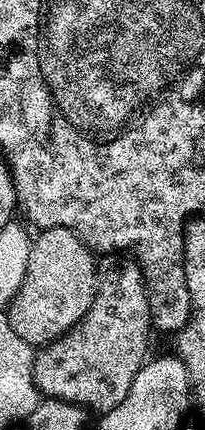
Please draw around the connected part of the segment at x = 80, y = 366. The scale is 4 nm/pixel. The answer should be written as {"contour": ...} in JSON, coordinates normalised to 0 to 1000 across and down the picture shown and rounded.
{"contour":[[[512,588],[483,602],[483,647],[473,679],[444,700],[444,719],[405,728],[395,744],[341,770],[317,772],[249,798],[215,800],[176,819],[161,840],[161,881],[205,921],[244,928],[307,928],[327,937],[371,937],[420,951],[459,947],[473,960],[532,956],[639,905],[659,867],[717,842],[727,816],[727,770],[746,760],[746,740],[727,726],[727,677],[688,616],[663,600],[610,588]]]}

